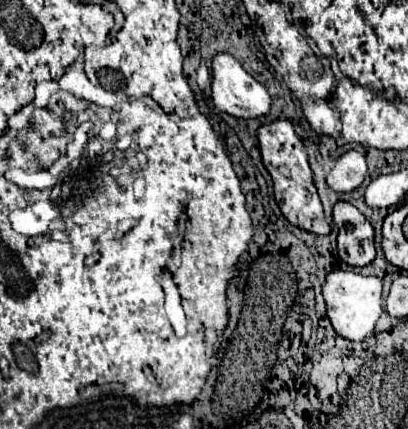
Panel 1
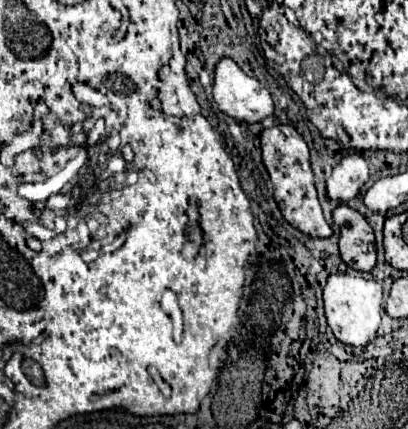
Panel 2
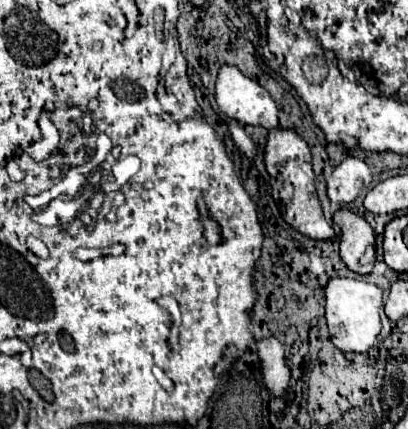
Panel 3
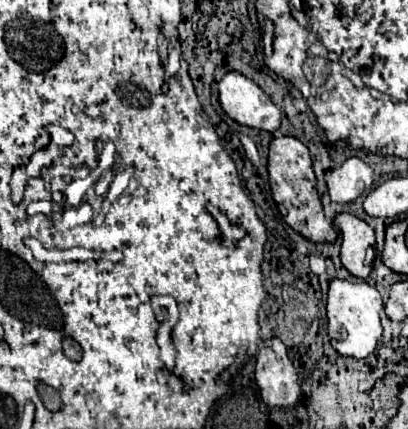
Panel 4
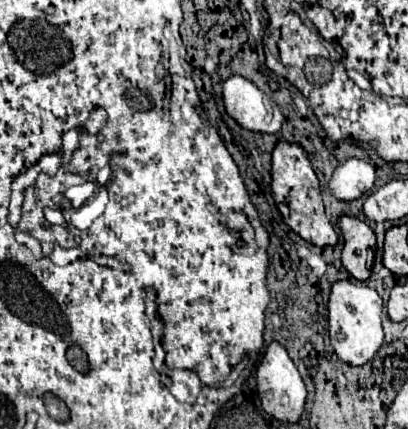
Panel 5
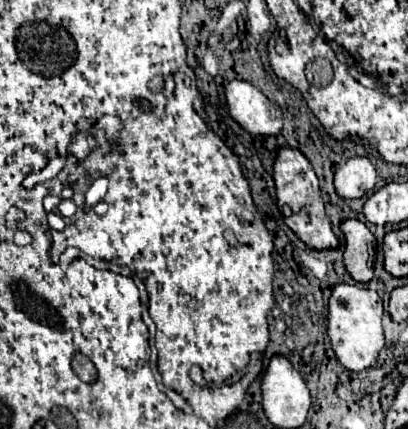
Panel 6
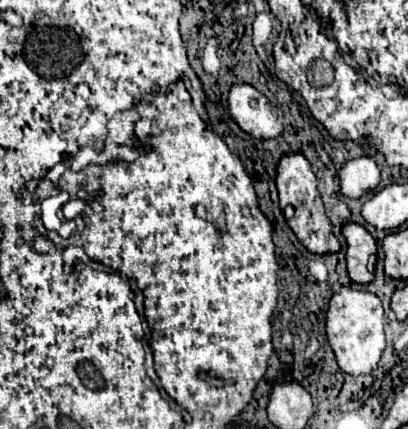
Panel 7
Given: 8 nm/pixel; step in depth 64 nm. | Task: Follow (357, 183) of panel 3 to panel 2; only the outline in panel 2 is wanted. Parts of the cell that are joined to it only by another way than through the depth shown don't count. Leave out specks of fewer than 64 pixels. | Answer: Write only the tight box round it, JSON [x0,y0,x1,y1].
[328,154,370,202]

